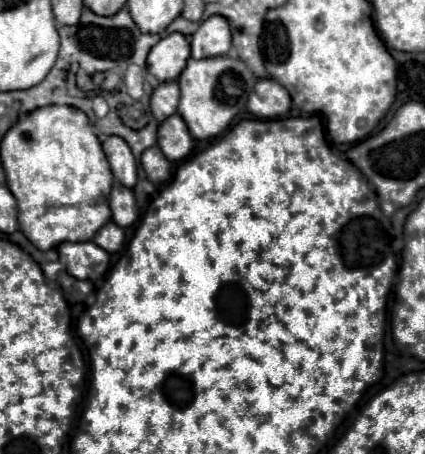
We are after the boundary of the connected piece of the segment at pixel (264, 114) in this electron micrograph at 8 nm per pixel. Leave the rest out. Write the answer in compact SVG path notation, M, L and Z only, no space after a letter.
M260 79L248 97L246 109L258 119L274 119L286 115L290 103L290 95L280 83L274 79Z

